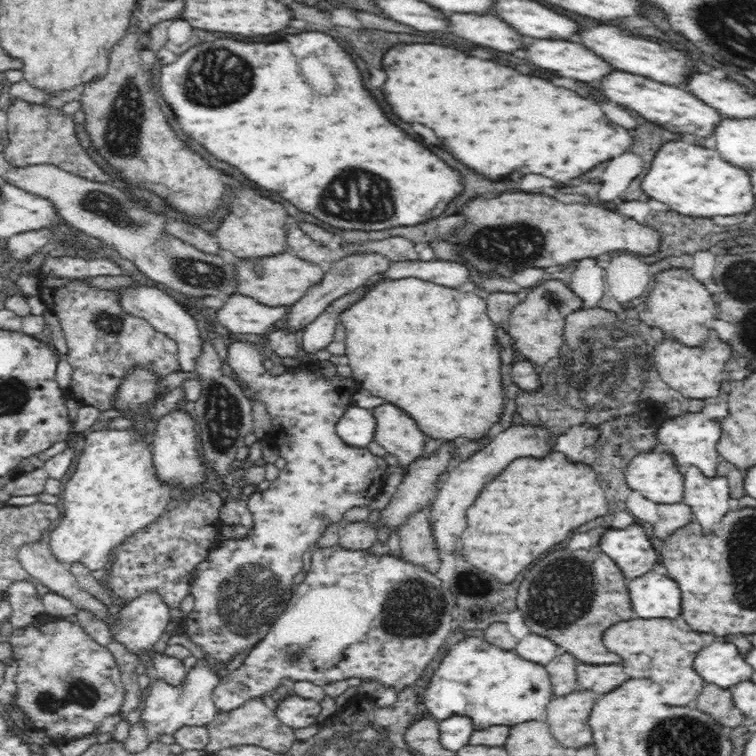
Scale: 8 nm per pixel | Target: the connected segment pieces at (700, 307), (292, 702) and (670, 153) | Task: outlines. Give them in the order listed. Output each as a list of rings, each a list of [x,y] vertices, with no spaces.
[[[666,270],[656,276],[654,290],[648,296],[646,306],[640,312],[640,318],[648,326],[662,328],[666,334],[680,340],[684,346],[700,347],[714,326],[716,304],[706,286],[694,280],[686,270]]]
[[[285,696],[278,702],[275,714],[284,725],[298,730],[298,728],[314,727],[322,714],[322,706],[314,699],[300,696]]]
[[[666,142],[656,150],[650,170],[640,182],[640,190],[652,200],[668,204],[670,210],[694,218],[734,216],[750,212],[754,206],[754,194],[744,170],[720,160],[716,150],[688,146],[684,142]]]

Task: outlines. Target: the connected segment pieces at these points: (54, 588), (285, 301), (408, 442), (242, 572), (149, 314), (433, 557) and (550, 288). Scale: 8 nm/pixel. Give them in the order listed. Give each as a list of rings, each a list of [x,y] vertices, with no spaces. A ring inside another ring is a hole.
[[[47,543],[23,548],[19,552],[19,561],[24,569],[34,579],[38,579],[38,582],[47,586],[50,592],[66,596],[72,599],[77,607],[86,607],[108,618],[106,605],[79,588],[68,566],[51,553]]]
[[[284,252],[271,259],[242,261],[238,266],[240,286],[238,291],[254,302],[264,306],[291,306],[299,303],[312,288],[319,287],[324,282],[327,267],[321,267],[296,257],[293,252]]]
[[[392,404],[376,406],[371,412],[375,422],[373,440],[384,448],[386,455],[398,458],[400,480],[404,481],[412,464],[424,454],[425,436],[412,419]]]
[[[232,344],[232,348],[227,350],[228,363],[232,368],[232,372],[238,374],[247,384],[246,387],[242,387],[245,390],[245,394],[251,399],[252,396],[258,394],[264,403],[267,405],[270,415],[273,417],[274,428],[280,428],[285,433],[290,434],[293,443],[288,446],[278,446],[277,449],[280,451],[280,456],[285,458],[286,466],[284,470],[280,471],[279,476],[274,479],[270,486],[260,492],[251,493],[245,500],[245,507],[248,509],[252,517],[254,518],[254,528],[250,530],[249,536],[242,540],[222,542],[218,548],[207,559],[204,559],[200,564],[196,565],[196,568],[190,572],[188,579],[188,590],[190,596],[194,598],[194,607],[187,618],[183,621],[181,626],[182,633],[186,634],[188,638],[188,644],[192,644],[192,648],[196,648],[196,652],[200,652],[200,656],[204,656],[206,661],[212,668],[216,664],[230,664],[238,654],[247,651],[248,648],[253,647],[259,640],[262,640],[266,633],[272,628],[274,621],[280,616],[280,613],[284,612],[288,601],[291,597],[291,588],[294,583],[292,582],[294,576],[302,571],[305,567],[305,560],[307,553],[310,551],[310,544],[316,542],[320,538],[325,528],[332,523],[342,523],[342,515],[348,509],[354,506],[368,506],[376,496],[378,496],[379,489],[382,489],[386,479],[389,476],[390,469],[388,468],[386,461],[383,457],[372,455],[367,448],[363,450],[360,448],[346,447],[344,443],[338,440],[337,434],[335,433],[335,422],[341,418],[342,414],[352,405],[352,394],[358,392],[362,387],[354,379],[350,378],[344,380],[336,377],[334,380],[324,380],[321,374],[315,370],[306,370],[304,367],[297,367],[293,372],[285,372],[281,376],[273,377],[270,376],[268,371],[262,368],[262,358],[260,358],[260,352],[254,350],[252,346],[248,344]]]
[[[140,286],[136,290],[120,290],[124,296],[124,308],[144,317],[153,328],[168,335],[177,344],[177,359],[182,370],[193,371],[198,358],[204,356],[204,338],[196,320],[186,311],[186,308],[174,301],[162,290],[150,286]]]
[[[418,510],[410,514],[398,532],[402,555],[416,564],[426,565],[432,572],[440,570],[442,560],[429,511]]]
[[[557,279],[544,280],[531,288],[524,300],[512,309],[509,333],[520,354],[542,366],[560,352],[565,320],[568,315],[584,309],[584,301],[567,284]]]

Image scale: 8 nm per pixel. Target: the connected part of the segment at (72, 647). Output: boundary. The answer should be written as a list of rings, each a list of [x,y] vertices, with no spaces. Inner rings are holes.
[[[58,620],[42,626],[14,629],[8,642],[12,646],[14,659],[19,663],[15,676],[17,692],[14,702],[30,717],[33,728],[45,730],[54,739],[80,739],[95,732],[101,722],[119,712],[126,696],[120,666],[112,652],[94,638],[88,637],[80,625]]]

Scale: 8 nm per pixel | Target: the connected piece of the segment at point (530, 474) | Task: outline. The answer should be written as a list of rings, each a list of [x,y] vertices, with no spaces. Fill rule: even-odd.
[[[558,452],[548,456],[546,460],[533,458],[516,460],[483,490],[476,504],[468,508],[470,528],[466,528],[463,532],[462,554],[474,568],[494,576],[502,584],[512,584],[540,556],[548,554],[558,544],[566,542],[568,536],[580,526],[606,516],[611,508],[606,501],[602,477],[596,474],[594,468],[582,463],[572,464],[568,462],[566,455]]]

